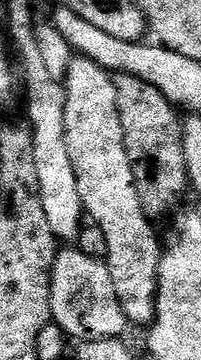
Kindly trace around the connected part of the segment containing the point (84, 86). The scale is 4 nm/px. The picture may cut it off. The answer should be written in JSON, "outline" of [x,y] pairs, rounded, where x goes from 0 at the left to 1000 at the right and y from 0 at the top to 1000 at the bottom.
{"outline":[[[358,156],[323,242],[323,408],[343,408],[343,453],[363,453],[363,486],[383,486],[383,542],[403,542],[428,600],[522,647],[537,703],[532,750],[562,775],[562,811],[657,906],[746,906],[771,889],[771,833],[791,817],[791,722],[811,714],[801,658],[771,650],[756,606],[701,575],[701,542],[682,542],[682,508],[662,497],[662,464],[622,419],[622,364],[602,353],[602,319],[582,308],[582,242],[562,203],[433,158]]]}

